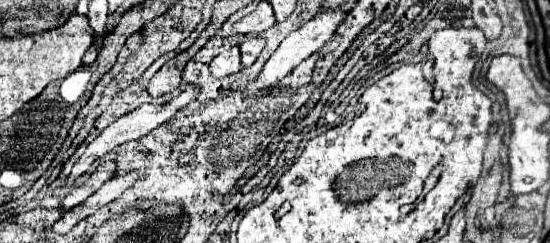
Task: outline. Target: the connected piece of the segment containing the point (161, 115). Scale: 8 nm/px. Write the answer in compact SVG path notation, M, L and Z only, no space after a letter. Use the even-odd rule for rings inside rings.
M186 84L184 90L182 90L176 98L172 98L170 102L166 102L166 104L156 104L156 106L154 106L154 104L142 104L142 106L138 106L136 110L132 110L132 112L120 116L116 122L112 122L108 128L104 128L104 130L102 130L102 132L100 132L100 134L98 134L98 136L86 146L86 152L78 158L78 162L74 164L70 176L66 176L66 180L64 180L64 188L70 188L70 186L76 182L76 178L80 178L82 174L86 174L86 172L90 170L92 162L100 160L102 156L106 156L108 152L112 152L116 146L124 144L124 142L130 142L130 140L138 140L138 138L142 138L144 134L152 132L154 128L158 128L160 124L164 124L168 118L172 118L180 108L184 108L186 104L190 104L198 94L200 94L200 88L198 88L196 84Z

